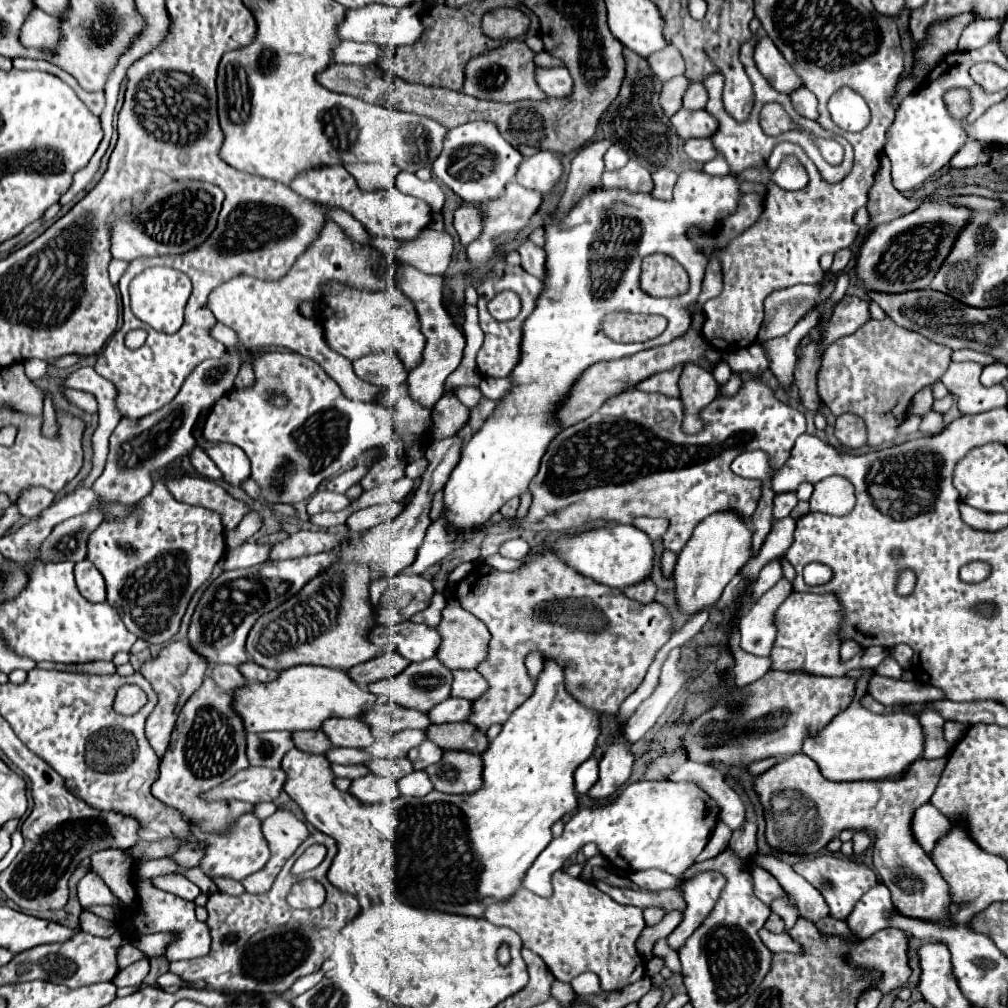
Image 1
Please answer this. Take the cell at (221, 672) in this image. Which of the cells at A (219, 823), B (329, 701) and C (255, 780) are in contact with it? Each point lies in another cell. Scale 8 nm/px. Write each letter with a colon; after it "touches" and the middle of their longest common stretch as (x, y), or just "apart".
A: touches (218, 685)
B: touches (240, 687)
C: apart

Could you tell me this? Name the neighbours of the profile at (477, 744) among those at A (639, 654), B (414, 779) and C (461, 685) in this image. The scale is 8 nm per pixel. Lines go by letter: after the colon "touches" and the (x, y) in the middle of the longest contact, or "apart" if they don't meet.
A: touches (476, 726)
B: apart
C: apart

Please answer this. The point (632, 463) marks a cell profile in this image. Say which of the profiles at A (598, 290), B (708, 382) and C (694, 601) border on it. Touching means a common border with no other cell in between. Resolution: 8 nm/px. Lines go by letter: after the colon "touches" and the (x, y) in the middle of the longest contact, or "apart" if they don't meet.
A: touches (540, 461)
B: touches (699, 415)
C: touches (707, 516)

